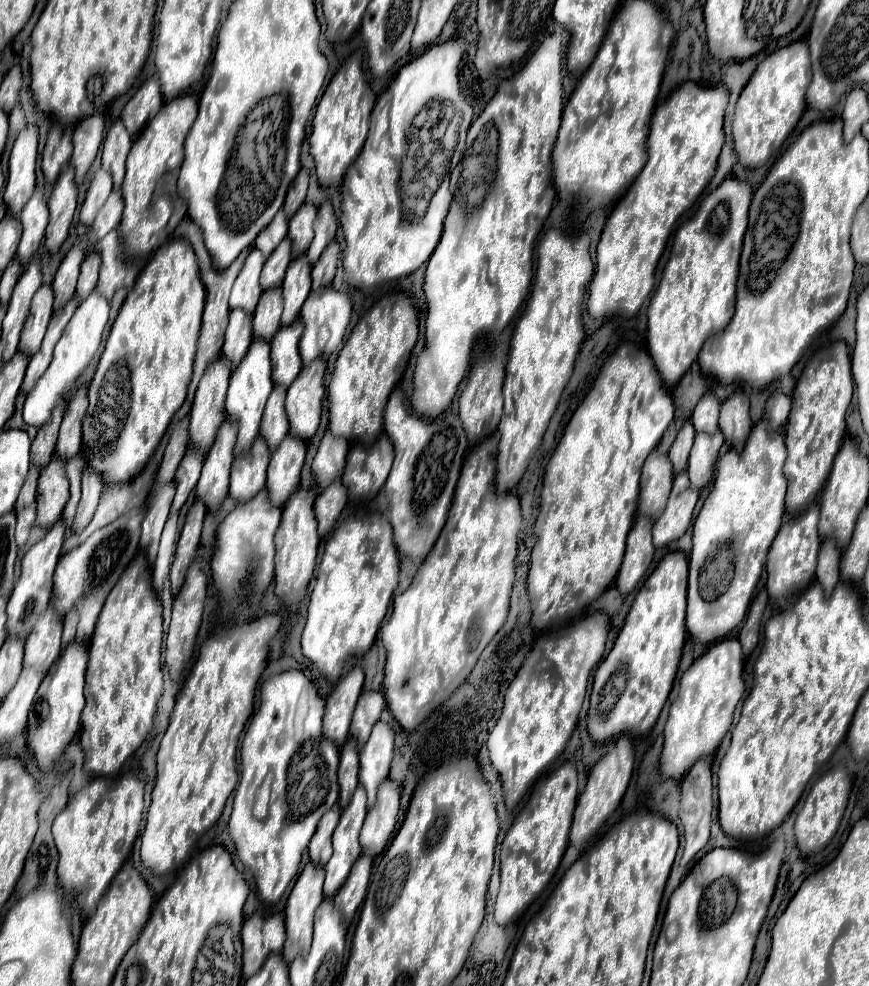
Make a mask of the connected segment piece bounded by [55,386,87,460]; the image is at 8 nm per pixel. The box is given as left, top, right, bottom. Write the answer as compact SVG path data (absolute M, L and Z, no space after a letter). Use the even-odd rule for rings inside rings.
M79 386L79 390L73 394L69 408L65 412L61 430L59 430L59 440L55 454L61 460L69 460L81 452L81 420L87 410L87 388Z

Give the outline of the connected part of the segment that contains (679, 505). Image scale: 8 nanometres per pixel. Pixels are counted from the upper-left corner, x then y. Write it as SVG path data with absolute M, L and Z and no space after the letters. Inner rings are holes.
M679 472L675 476L667 508L653 526L653 544L657 548L667 546L669 542L679 540L685 534L691 522L697 498L699 498L699 492L691 490L687 472Z

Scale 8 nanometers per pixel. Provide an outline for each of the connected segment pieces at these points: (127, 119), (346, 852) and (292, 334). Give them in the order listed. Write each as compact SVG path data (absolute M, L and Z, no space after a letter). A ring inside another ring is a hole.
M153 76L135 92L131 102L127 102L127 106L123 108L121 118L129 134L139 136L139 132L159 112L161 106L163 106L163 98L159 92L159 80L157 76Z
M357 786L349 806L341 812L341 820L333 832L333 856L325 866L325 898L331 898L343 886L353 862L361 856L359 832L367 814L365 800L363 786Z
M295 320L291 326L281 328L271 340L271 362L273 362L273 382L285 388L301 372L299 356L299 338L303 334L303 322Z

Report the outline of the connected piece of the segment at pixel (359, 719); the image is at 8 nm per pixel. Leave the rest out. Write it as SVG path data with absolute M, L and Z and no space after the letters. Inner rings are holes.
M363 692L359 702L357 702L357 710L353 714L353 726L351 726L351 736L357 740L357 746L365 746L365 742L369 740L369 734L375 726L375 722L381 718L381 712L385 708L385 698L383 692Z

